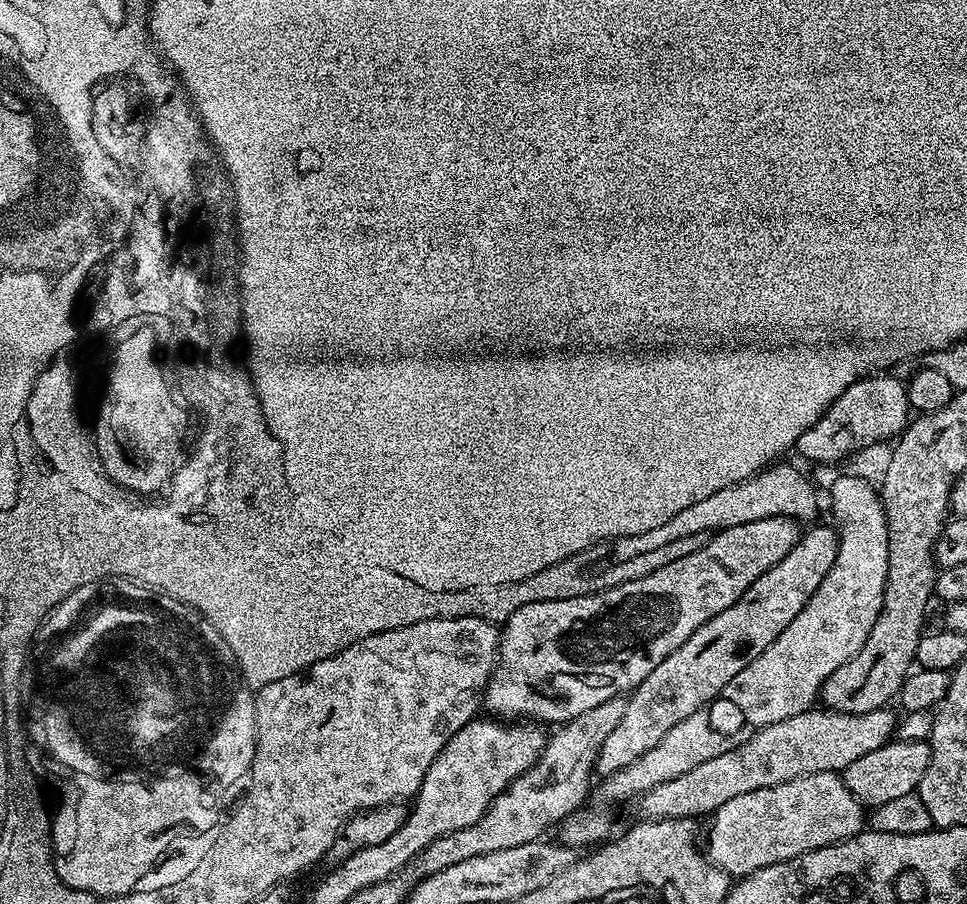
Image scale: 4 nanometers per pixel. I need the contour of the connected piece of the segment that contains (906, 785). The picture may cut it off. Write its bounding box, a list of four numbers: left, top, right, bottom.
[842,738,932,810]

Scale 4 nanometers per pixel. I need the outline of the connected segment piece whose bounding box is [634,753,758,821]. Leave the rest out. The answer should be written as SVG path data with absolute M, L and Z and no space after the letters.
M724 753L716 758L702 762L700 766L692 768L690 772L678 776L647 790L635 801L634 807L639 819L670 820L695 819L708 816L726 804L732 798L741 794L748 794L751 790L758 790L757 786L726 786L726 756Z

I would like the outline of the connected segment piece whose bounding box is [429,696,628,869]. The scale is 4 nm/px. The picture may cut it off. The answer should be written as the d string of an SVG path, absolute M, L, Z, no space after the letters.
M610 696L584 714L568 723L561 723L556 732L547 737L542 754L494 802L472 827L458 829L439 837L429 845L440 848L440 866L446 869L457 862L477 857L478 854L505 850L523 843L539 841L551 824L559 825L577 810L585 807L588 783L594 780L596 759L606 738L618 726L622 714L626 714L627 699Z

